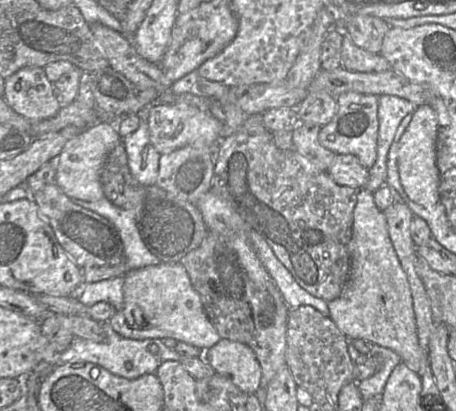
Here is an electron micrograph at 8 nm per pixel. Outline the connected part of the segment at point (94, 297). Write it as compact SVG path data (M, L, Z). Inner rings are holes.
M124 276L93 283L84 283L74 295L86 307L91 307L97 302L105 301L114 306L116 311L123 307L123 284Z

